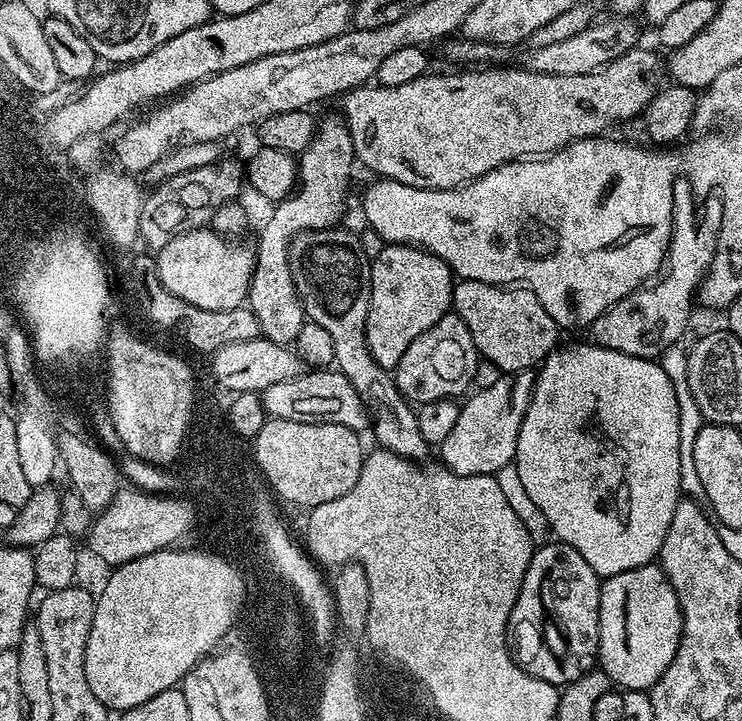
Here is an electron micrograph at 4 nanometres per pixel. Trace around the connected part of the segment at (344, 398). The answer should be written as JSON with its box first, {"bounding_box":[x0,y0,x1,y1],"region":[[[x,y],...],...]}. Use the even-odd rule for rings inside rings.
{"bounding_box":[262,370,369,430],"region":[[[308,370],[290,382],[274,382],[262,394],[265,413],[273,420],[306,422],[307,424],[337,424],[364,430],[369,427],[368,409],[354,386],[338,370]]]}

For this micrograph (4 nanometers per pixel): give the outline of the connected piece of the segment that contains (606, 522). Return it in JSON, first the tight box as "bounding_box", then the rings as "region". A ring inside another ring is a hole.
{"bounding_box":[514,342,681,578],"region":[[[595,342],[588,344],[572,344],[569,348],[557,347],[544,363],[539,365],[538,375],[534,380],[530,406],[522,418],[522,426],[518,430],[516,443],[516,459],[514,461],[522,486],[530,499],[542,510],[549,522],[551,535],[557,541],[582,554],[586,562],[596,571],[597,576],[607,578],[614,574],[622,574],[626,570],[634,570],[643,564],[651,564],[660,555],[660,547],[666,538],[666,530],[670,530],[670,518],[674,518],[674,510],[681,502],[680,491],[680,427],[678,426],[678,398],[674,394],[674,386],[655,359],[647,360],[630,354],[622,354],[618,350],[610,350]]]}

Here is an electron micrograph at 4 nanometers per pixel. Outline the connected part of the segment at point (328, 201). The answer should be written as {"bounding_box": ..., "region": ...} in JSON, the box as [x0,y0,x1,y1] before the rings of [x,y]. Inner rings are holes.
{"bounding_box":[247,119,358,346],"region":[[[321,119],[310,146],[298,156],[298,183],[292,193],[275,205],[260,232],[260,245],[254,251],[252,284],[248,287],[247,307],[258,318],[263,339],[285,346],[295,341],[298,330],[306,323],[304,305],[296,293],[292,267],[288,265],[288,247],[299,232],[318,228],[334,228],[341,223],[348,204],[348,183],[352,167],[358,161],[350,130],[343,119]]]}

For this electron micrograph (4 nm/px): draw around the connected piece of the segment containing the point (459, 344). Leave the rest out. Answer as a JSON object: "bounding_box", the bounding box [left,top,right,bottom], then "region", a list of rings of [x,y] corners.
{"bounding_box":[394,314,478,406],"region":[[[449,314],[438,318],[426,334],[418,334],[418,338],[410,342],[406,354],[402,354],[402,362],[398,362],[394,369],[396,385],[405,400],[416,406],[440,399],[460,398],[473,387],[476,360],[478,353],[470,330],[466,330],[466,322],[462,322],[460,316]]]}

